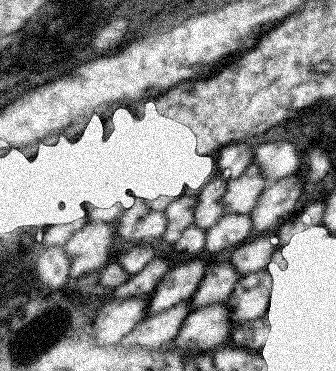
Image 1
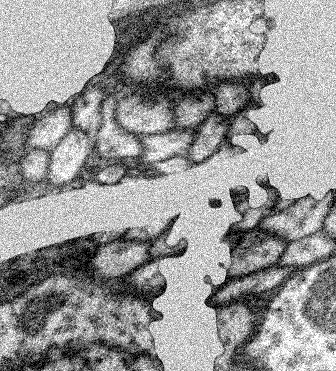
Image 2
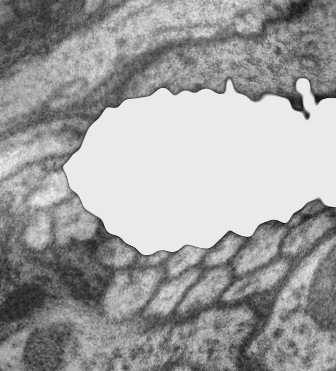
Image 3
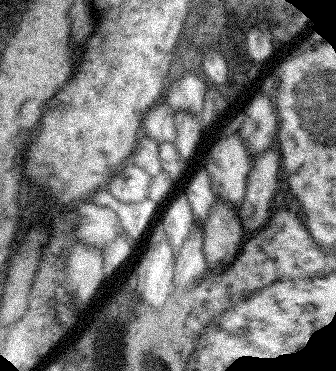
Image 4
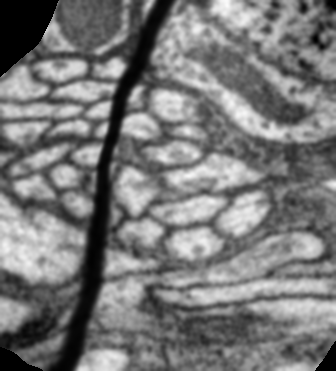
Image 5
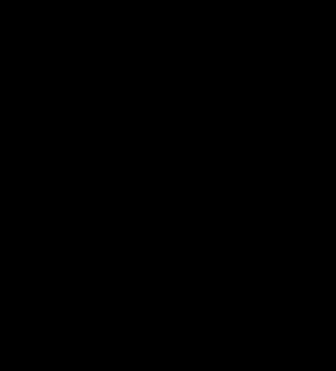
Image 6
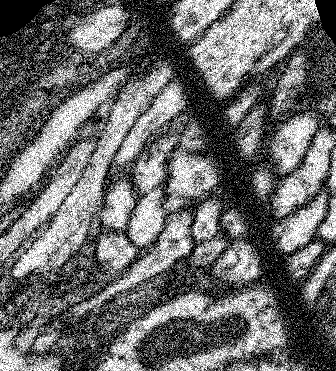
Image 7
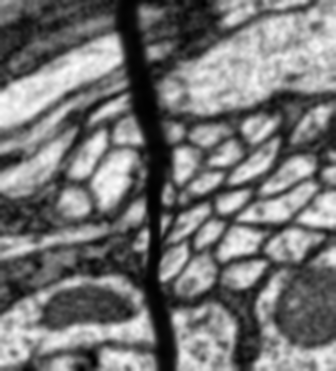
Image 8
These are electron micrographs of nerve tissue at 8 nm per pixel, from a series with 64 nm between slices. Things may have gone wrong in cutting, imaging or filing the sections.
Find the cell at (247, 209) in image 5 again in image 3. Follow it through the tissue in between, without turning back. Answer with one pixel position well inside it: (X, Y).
(37, 235)

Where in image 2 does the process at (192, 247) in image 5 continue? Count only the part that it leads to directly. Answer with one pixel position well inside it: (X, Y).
(52, 130)

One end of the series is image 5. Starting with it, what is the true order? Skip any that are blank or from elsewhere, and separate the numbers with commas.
5, 7, 8, 2, 3, 4, 1

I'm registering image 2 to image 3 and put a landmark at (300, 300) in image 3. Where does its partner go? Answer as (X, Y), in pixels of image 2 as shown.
(295, 304)

